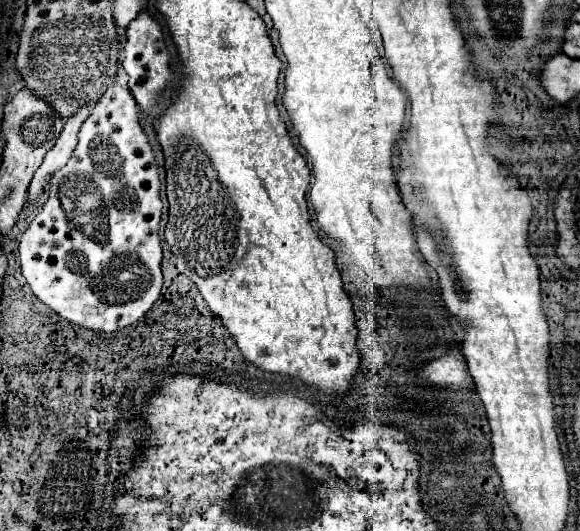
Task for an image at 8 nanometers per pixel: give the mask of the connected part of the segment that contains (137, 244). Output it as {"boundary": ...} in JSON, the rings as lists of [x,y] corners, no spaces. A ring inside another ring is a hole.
{"boundary":[[[113,84],[83,122],[71,160],[53,174],[49,200],[21,236],[21,272],[33,294],[61,318],[89,330],[115,332],[139,320],[159,298],[163,286],[159,188],[157,162],[139,124],[133,92],[121,84]]]}

